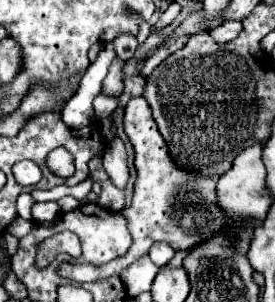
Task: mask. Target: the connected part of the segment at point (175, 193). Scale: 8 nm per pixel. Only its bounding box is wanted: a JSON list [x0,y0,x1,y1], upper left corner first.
[58,96,232,284]

